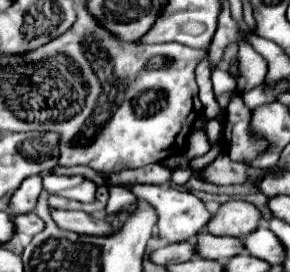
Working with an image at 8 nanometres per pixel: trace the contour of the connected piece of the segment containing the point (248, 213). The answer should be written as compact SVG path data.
M230 200L222 204L218 212L214 212L206 230L216 236L232 234L236 238L242 238L258 226L258 220L260 212L256 206L242 200Z

